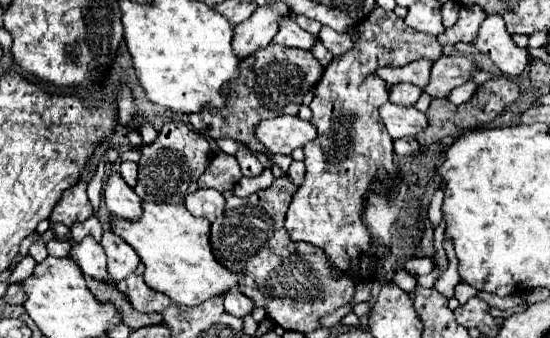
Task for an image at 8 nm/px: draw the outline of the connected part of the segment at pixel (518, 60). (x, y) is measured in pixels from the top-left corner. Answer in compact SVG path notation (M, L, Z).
M488 16L482 26L480 34L474 39L474 46L490 56L490 60L502 70L502 74L516 78L522 74L522 70L528 64L528 52L526 48L518 48L500 16Z

